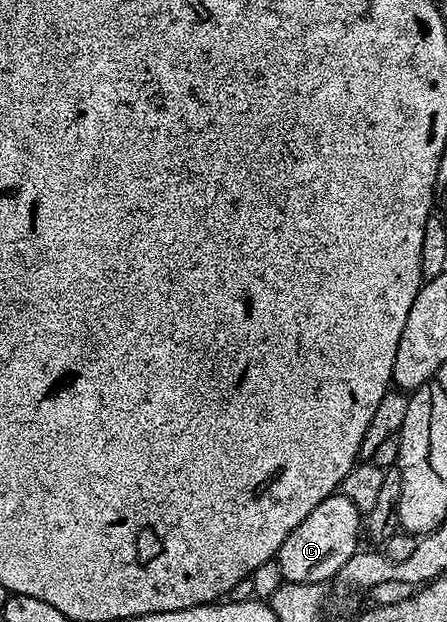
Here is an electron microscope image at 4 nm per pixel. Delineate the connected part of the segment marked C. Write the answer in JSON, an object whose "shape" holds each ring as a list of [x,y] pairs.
{"shape":[[[340,491],[322,499],[322,503],[318,503],[318,507],[314,507],[314,511],[310,511],[310,515],[306,515],[282,543],[278,560],[284,580],[311,585],[328,583],[356,554],[360,537],[362,541],[362,514],[358,507]]]}

